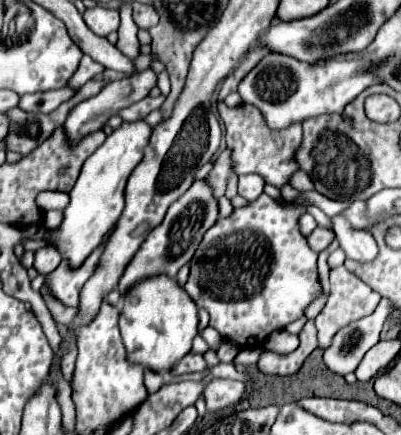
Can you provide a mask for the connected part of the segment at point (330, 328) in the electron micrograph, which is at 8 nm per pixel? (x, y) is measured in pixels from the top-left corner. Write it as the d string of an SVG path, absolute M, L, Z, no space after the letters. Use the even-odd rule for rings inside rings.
M345 267L333 269L331 271L331 295L329 295L329 301L323 307L323 311L315 317L315 325L317 325L317 331L319 331L319 347L327 349L329 343L331 343L331 337L341 327L351 323L351 315L371 315L377 309L379 301L381 301L381 295L375 293L367 283L363 283L349 269L345 269Z

